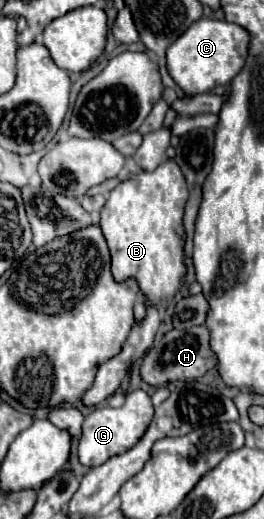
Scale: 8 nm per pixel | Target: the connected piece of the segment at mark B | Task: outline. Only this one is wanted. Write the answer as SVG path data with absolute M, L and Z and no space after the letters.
M166 159L152 173L140 171L130 175L110 193L106 205L102 207L100 229L110 249L112 277L118 283L136 279L146 307L152 307L152 303L168 303L186 281L186 231L182 225L186 201L186 179L180 167Z

